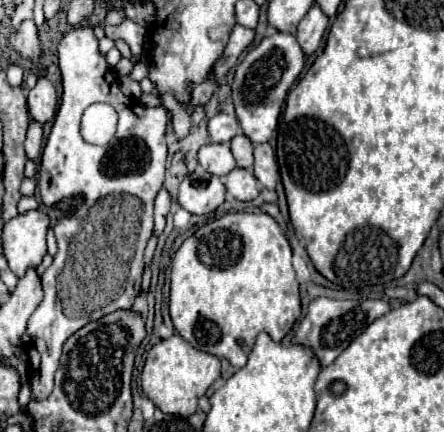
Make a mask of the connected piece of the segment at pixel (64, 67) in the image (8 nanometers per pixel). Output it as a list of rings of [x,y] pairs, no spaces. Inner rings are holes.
[[[92,27],[72,29],[58,43],[58,67],[62,73],[62,99],[60,109],[54,119],[52,131],[46,139],[40,167],[38,167],[38,191],[44,205],[52,207],[62,203],[64,199],[80,197],[82,203],[68,215],[60,215],[54,225],[54,235],[58,241],[58,253],[54,255],[54,263],[42,275],[44,301],[28,319],[28,329],[24,335],[24,351],[30,363],[30,387],[32,399],[44,399],[46,393],[52,393],[54,373],[60,363],[60,349],[64,341],[84,327],[90,321],[96,321],[108,313],[118,309],[132,309],[134,299],[140,295],[140,283],[144,273],[144,247],[152,237],[152,211],[154,199],[162,189],[164,181],[164,163],[166,163],[166,109],[154,107],[148,109],[136,99],[128,99],[116,81],[112,81],[114,71],[106,65],[104,55],[98,51],[98,39]],[[92,103],[108,103],[118,113],[118,129],[110,143],[104,147],[90,145],[80,135],[80,117],[86,107]]]

